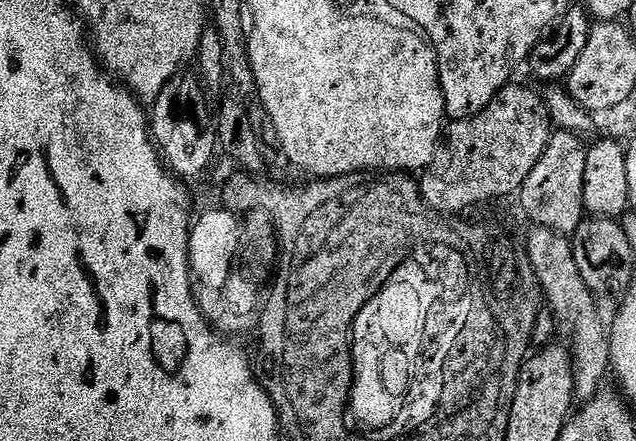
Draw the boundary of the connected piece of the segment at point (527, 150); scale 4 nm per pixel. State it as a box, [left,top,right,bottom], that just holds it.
[423,84,554,214]

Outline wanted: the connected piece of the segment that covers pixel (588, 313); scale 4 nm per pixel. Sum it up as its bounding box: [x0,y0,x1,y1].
[526,226,610,402]

